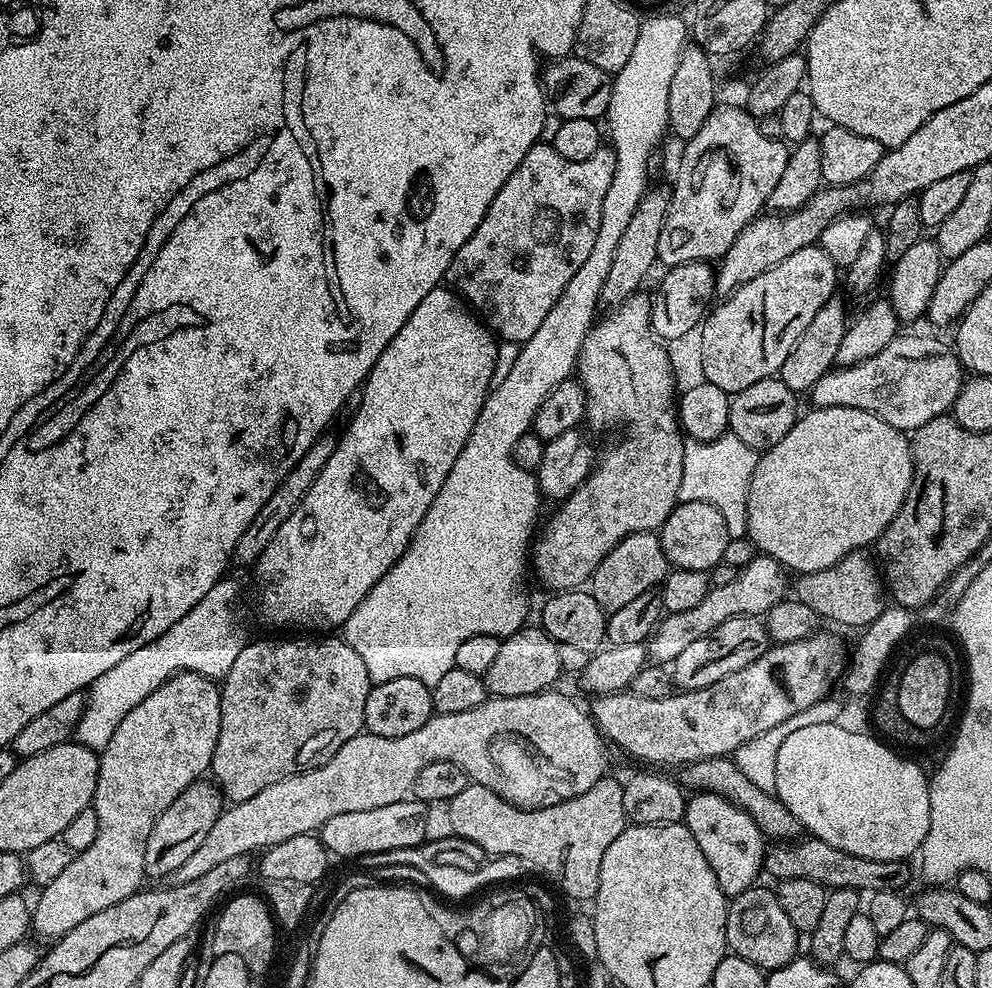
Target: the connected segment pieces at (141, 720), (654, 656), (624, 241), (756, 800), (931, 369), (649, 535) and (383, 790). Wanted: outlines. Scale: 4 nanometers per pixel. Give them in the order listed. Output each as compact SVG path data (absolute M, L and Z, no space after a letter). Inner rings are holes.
M180 672L171 676L154 694L142 698L122 722L118 722L118 730L114 730L114 738L99 753L98 782L94 790L91 807L98 814L98 838L86 846L86 850L73 855L70 866L54 878L54 882L43 885L39 889L40 897L32 908L31 931L40 936L59 938L74 930L86 918L98 914L98 910L106 910L106 906L114 906L114 902L122 902L135 892L141 891L145 883L144 863L146 862L146 842L150 842L150 830L154 830L154 822L186 790L196 783L211 769L214 758L214 746L218 742L218 730L222 722L220 713L220 684L208 680L202 674Z
M756 554L753 557L753 560L745 568L741 567L737 571L736 577L730 582L709 587L706 598L702 598L702 602L698 602L698 606L693 606L691 610L669 612L661 619L646 644L649 657L657 665L671 665L672 661L678 658L678 654L682 654L682 650L689 648L693 642L698 642L698 638L706 638L710 634L710 630L722 626L722 622L730 622L730 618L738 618L739 616L763 617L779 600L785 599L789 595L790 580L784 577L786 572L780 561L763 554Z
M649 187L644 193L642 202L638 202L638 210L634 210L634 218L626 225L622 239L618 241L618 250L614 253L614 263L610 266L610 275L602 285L601 305L615 306L629 300L641 291L640 283L648 276L648 271L658 264L658 238L662 238L662 226L666 222L668 207L672 201L671 187Z
M715 756L709 760L685 764L679 769L679 772L679 783L689 793L713 792L734 802L742 810L746 810L746 814L750 814L750 818L754 818L754 822L769 841L791 842L801 835L802 829L798 818L794 818L794 814L790 814L790 810L786 810L784 803L773 793L758 790L758 786L754 786L754 782L750 782L746 778L746 774L742 774L742 770L738 770L735 759Z
M897 334L886 350L866 362L849 368L833 367L812 387L811 403L818 408L866 410L905 434L926 426L936 416L945 415L966 379L960 361L932 336L904 335Z
M639 532L630 534L602 558L598 570L594 570L590 581L590 591L594 602L602 606L605 614L622 610L629 602L634 602L638 594L653 591L668 575L670 565L660 545L660 537L656 532Z
M556 691L539 692L522 698L492 696L484 700L482 706L474 706L474 710L462 710L462 714L434 714L426 722L426 726L414 730L411 734L402 734L402 738L382 738L367 734L350 738L350 742L346 742L346 746L342 746L342 750L338 750L338 754L334 754L334 758L330 758L330 762L326 762L322 767L298 771L293 776L282 778L282 782L274 782L274 786L266 786L266 790L254 794L254 798L246 798L246 802L225 807L220 813L218 822L214 822L214 830L210 830L210 834L206 834L206 839L198 845L198 850L194 850L194 854L190 854L190 858L186 858L186 862L182 862L182 866L174 873L175 883L194 882L194 878L202 878L202 874L207 874L209 870L214 870L214 866L219 866L221 862L227 862L230 858L259 853L263 849L273 848L278 842L286 842L286 838L294 838L298 834L315 833L326 821L334 818L334 814L350 814L354 810L374 810L374 806L390 806L390 802L403 800L411 793L414 778L418 778L418 770L430 766L430 762L438 762L439 760L454 762L454 766L462 766L462 770L468 775L471 783L486 786L494 794L505 798L515 798L517 801L529 800L527 803L534 808L545 808L551 804L566 802L570 798L578 798L578 794L586 794L586 790L590 790L590 786L594 786L594 782L605 779L607 772L604 771L608 768L608 752L604 749L606 740L600 729L597 728L595 720L585 709L583 712L570 697L563 696L562 693Z

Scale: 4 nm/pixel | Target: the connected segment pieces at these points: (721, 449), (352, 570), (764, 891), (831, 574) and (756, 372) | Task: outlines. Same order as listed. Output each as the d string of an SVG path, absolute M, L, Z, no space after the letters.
M725 434L710 442L685 439L682 454L682 486L678 486L678 501L710 503L722 514L732 538L743 537L748 530L746 506L750 478L756 469L757 449L746 446L742 438Z
M451 287L432 288L430 294L426 294L426 298L418 302L418 306L414 306L414 314L406 318L406 326L402 326L402 330L394 334L386 350L382 350L382 354L374 362L358 396L360 405L357 406L348 429L338 436L334 454L330 454L330 462L322 466L322 474L314 478L314 486L310 486L310 490L304 495L294 514L290 514L290 518L286 518L286 522L278 526L278 534L270 538L270 546L266 546L266 550L262 550L262 554L256 559L254 571L256 571L256 584L260 587L260 612L274 627L301 628L304 631L301 633L304 634L324 634L329 630L343 629L350 614L354 614L358 602L362 602L362 598L370 594L373 586L396 565L398 558L402 558L422 518L426 518L426 510L430 510L430 502L438 498L438 490L442 490L442 482L446 482L446 474L450 474L450 466L454 466L458 454L462 454L462 446L466 446L466 438L470 438L470 430L474 430L474 422L478 422L478 414L482 410L484 399L488 397L494 384L492 375L496 365L497 343L497 337L492 329Z
M753 886L742 894L731 897L726 918L727 951L733 956L746 958L754 966L771 970L786 966L797 959L800 948L801 933L797 932L794 922L782 911L775 891L771 887Z
M865 551L851 552L826 571L801 573L795 577L792 594L825 621L832 620L860 630L881 616L886 607L886 586L879 565Z
M814 243L802 250L794 250L790 258L782 258L778 266L766 270L766 274L758 274L758 278L750 278L750 282L746 282L737 292L721 299L720 305L717 303L705 315L698 332L703 379L718 386L718 390L735 394L746 390L746 386L754 386L754 382L775 377L782 362L786 362L790 350L794 350L798 338L802 338L806 326L810 326L814 314L818 314L820 307L837 295L836 275L838 269L830 254L826 254L826 250L822 250L819 243Z

